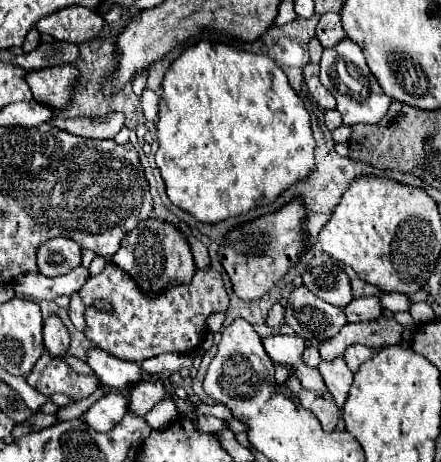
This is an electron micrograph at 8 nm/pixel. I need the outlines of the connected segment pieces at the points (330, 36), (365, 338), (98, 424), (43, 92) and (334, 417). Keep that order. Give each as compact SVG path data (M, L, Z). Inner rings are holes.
M324 13L320 17L320 23L316 27L316 37L320 39L322 47L336 47L340 41L344 41L346 33L342 29L340 23L340 15L338 13Z
M376 319L376 321L362 321L362 323L346 323L346 327L340 329L340 333L332 339L328 339L320 347L322 359L334 359L344 353L344 349L352 343L366 345L370 349L380 349L384 345L400 343L404 327L396 319Z
M108 393L84 413L84 421L96 431L106 433L114 429L126 413L128 413L128 399L120 393Z
M58 65L30 71L26 81L38 103L64 109L64 105L68 105L68 97L72 97L72 85L80 83L80 73L76 73L74 65Z
M300 391L300 403L304 409L314 413L322 425L324 431L334 431L336 423L340 419L340 409L336 407L330 393L314 393L314 391Z

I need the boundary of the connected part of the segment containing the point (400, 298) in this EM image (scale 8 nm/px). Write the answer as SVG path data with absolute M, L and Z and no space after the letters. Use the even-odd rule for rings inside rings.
M384 293L380 295L380 301L382 301L382 309L388 309L392 313L410 309L410 301L404 293Z

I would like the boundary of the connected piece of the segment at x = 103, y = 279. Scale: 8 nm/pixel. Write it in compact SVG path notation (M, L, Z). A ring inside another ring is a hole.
M108 261L102 273L88 277L84 287L80 289L80 297L86 305L86 337L110 355L136 363L142 363L162 353L190 355L200 347L208 331L208 317L216 311L228 309L228 293L224 289L220 273L214 267L206 271L198 269L190 283L172 283L156 295L146 295L134 283L134 279L128 277L128 273L124 273L124 269ZM96 299L106 299L112 305L112 309L96 309L92 305Z

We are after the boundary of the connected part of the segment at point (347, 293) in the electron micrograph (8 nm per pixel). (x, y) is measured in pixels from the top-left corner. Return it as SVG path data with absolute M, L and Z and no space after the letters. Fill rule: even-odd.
M326 263L312 267L302 275L304 285L320 299L336 305L346 307L352 301L352 287L346 271L336 263Z

